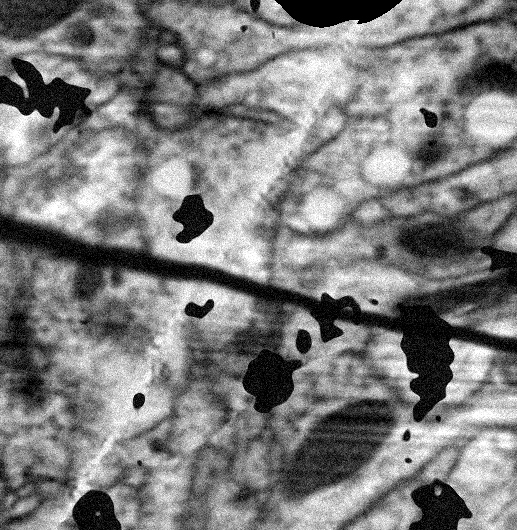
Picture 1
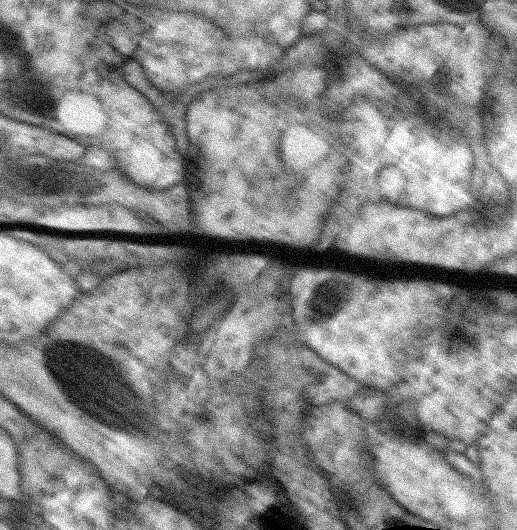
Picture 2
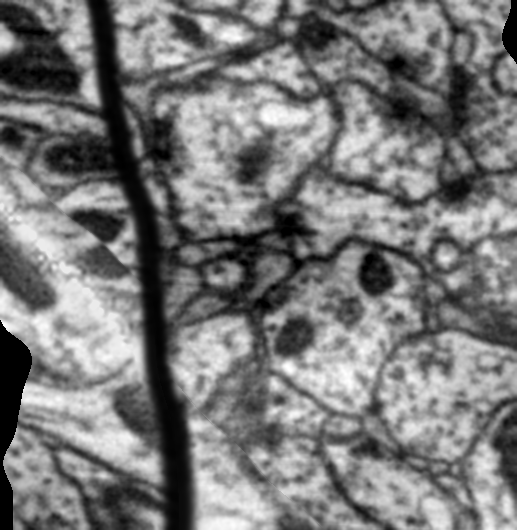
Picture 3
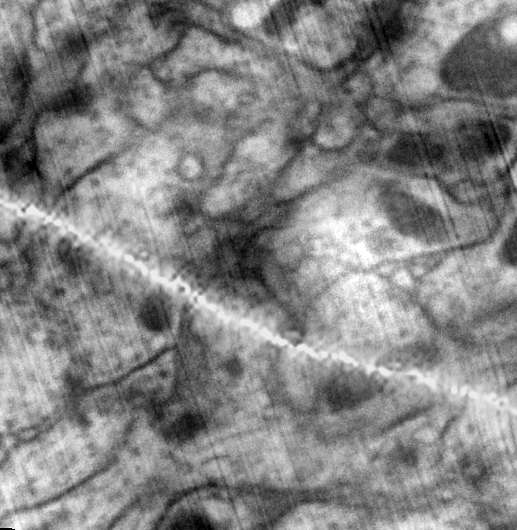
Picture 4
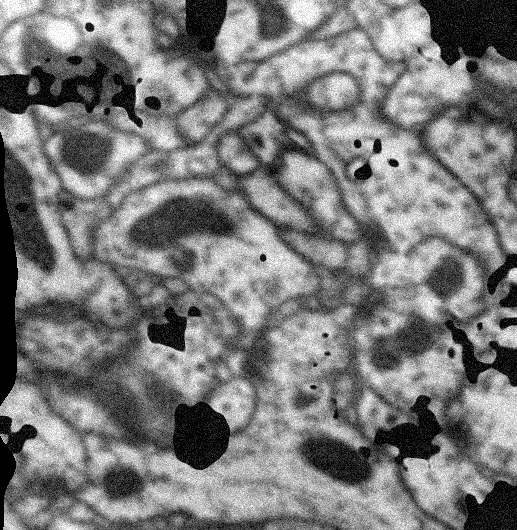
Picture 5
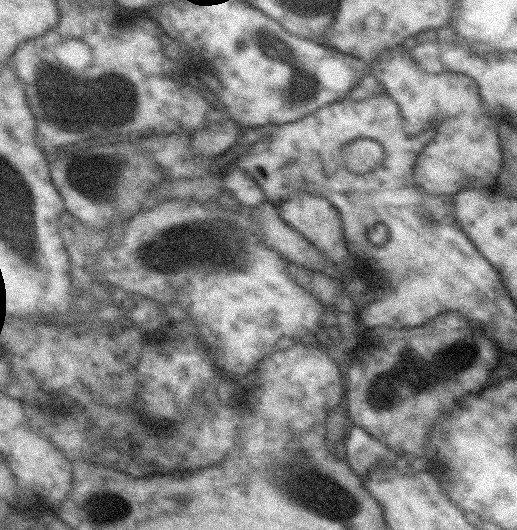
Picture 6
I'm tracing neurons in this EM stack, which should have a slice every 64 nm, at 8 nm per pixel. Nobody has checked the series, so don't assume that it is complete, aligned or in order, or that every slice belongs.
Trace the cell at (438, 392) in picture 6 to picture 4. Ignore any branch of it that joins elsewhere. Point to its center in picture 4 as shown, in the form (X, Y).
(122, 302)

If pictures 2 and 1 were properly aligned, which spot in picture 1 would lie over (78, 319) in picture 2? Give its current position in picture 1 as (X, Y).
(365, 379)

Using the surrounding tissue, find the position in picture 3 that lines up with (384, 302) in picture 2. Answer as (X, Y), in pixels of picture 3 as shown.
(358, 334)

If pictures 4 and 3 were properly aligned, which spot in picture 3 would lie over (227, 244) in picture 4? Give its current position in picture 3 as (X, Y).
(237, 261)

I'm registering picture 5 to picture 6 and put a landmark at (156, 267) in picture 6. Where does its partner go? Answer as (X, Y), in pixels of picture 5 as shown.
(157, 241)

